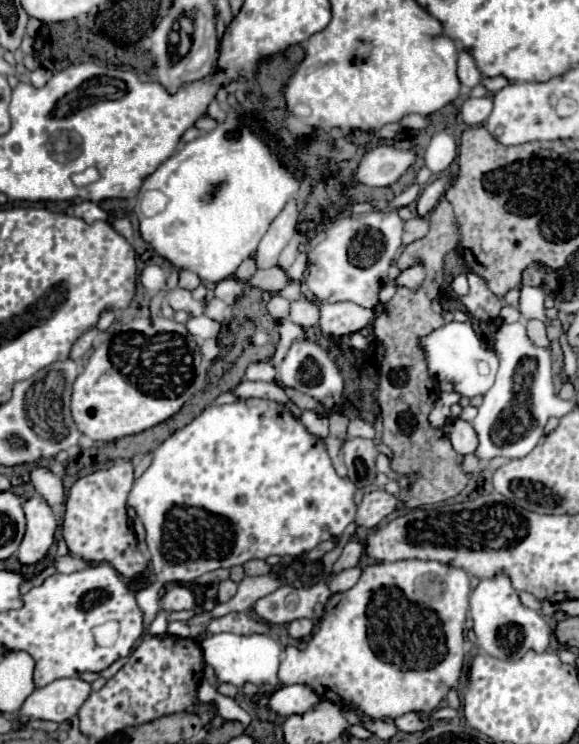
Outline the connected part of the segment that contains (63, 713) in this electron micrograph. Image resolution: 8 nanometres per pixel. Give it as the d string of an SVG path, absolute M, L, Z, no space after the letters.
M57 679L47 687L35 689L17 717L33 717L63 723L71 719L91 693L91 683L83 679Z

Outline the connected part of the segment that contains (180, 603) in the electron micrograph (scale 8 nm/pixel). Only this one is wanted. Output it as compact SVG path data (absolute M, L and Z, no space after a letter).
M179 583L169 587L167 593L161 597L161 609L165 613L169 613L169 611L189 611L195 605L193 592Z

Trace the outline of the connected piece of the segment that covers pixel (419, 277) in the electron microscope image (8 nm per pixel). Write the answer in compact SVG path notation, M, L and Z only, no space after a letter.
M417 263L417 265L401 271L399 277L395 279L395 285L411 289L411 291L417 291L419 285L423 283L423 279L425 279L425 267L423 267L423 263Z

